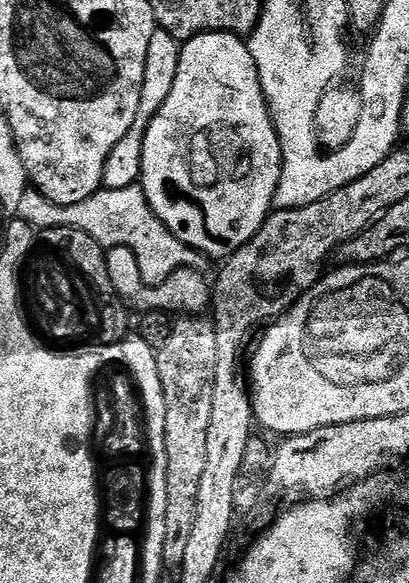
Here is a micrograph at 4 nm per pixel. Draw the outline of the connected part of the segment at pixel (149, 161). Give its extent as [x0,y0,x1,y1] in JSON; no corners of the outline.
[139,32,281,262]

